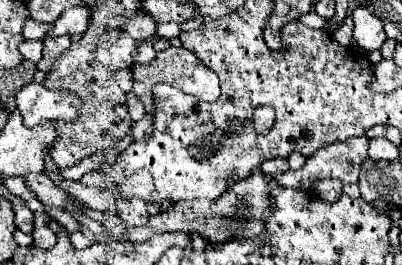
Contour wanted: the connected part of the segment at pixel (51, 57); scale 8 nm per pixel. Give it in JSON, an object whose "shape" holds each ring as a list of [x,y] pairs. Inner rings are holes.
{"shape":[[[64,35],[64,37],[52,37],[52,39],[48,39],[48,37],[44,37],[44,51],[42,51],[42,59],[38,61],[38,69],[42,69],[44,73],[48,73],[50,69],[52,69],[52,65],[54,65],[54,61],[58,59],[58,55],[62,53],[62,51],[66,51],[70,47],[70,37],[68,35]]]}

